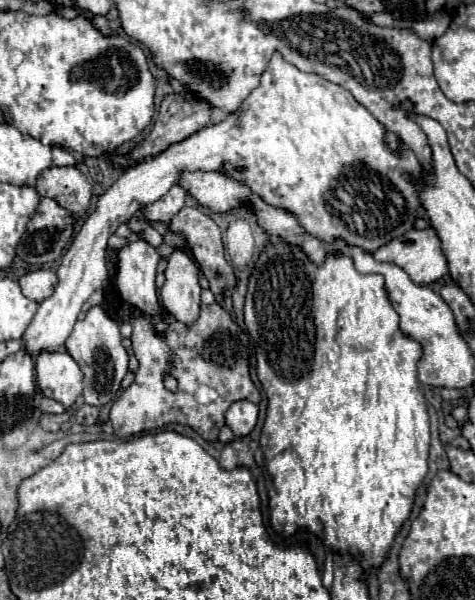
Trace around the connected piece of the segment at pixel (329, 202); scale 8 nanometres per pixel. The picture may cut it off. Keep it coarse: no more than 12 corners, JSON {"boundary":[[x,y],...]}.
{"boundary":[[273,53],[221,123],[97,199],[23,335],[57,351],[109,235],[181,171],[243,167],[307,233],[373,253],[413,227],[417,157]]}

